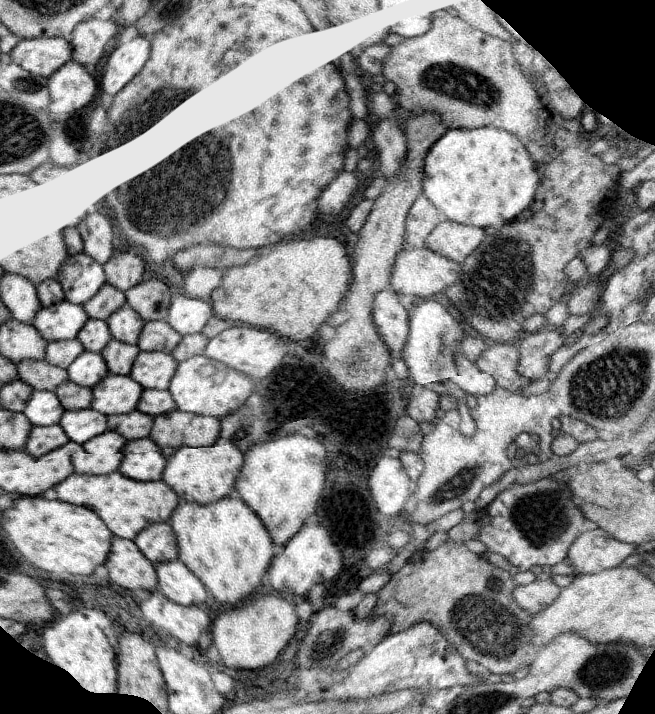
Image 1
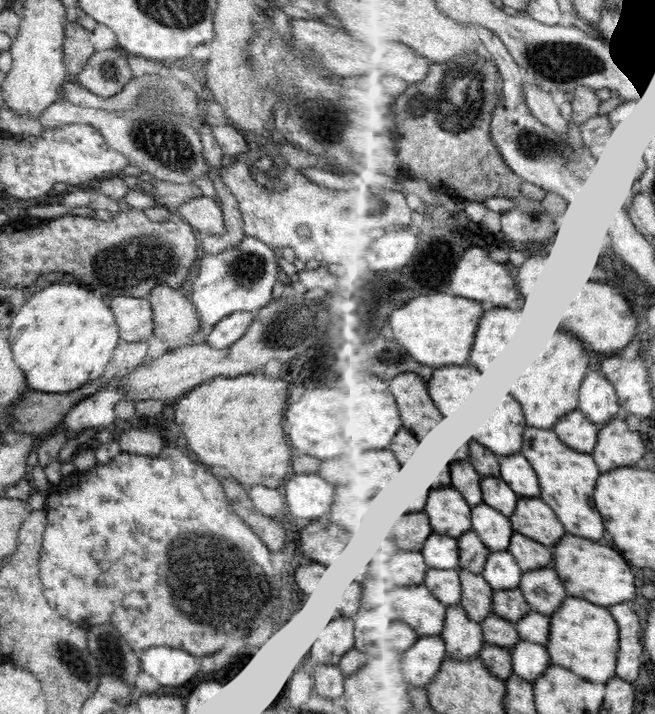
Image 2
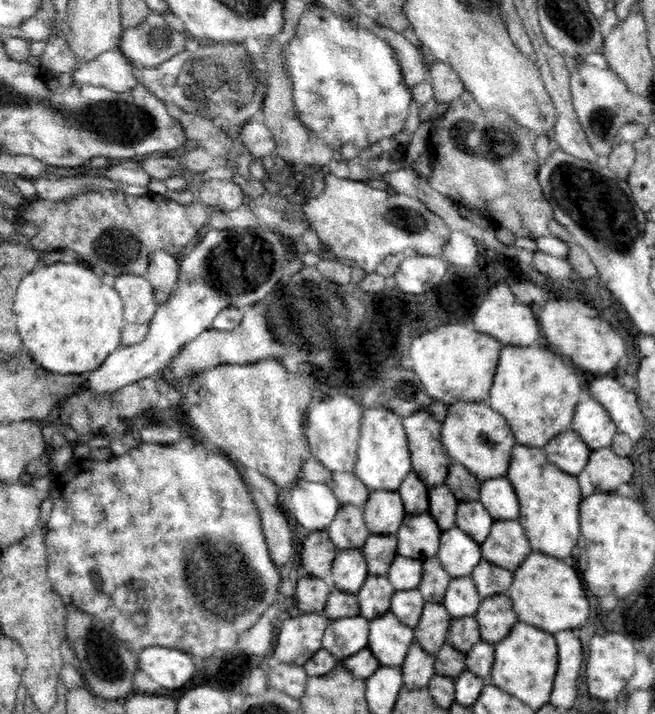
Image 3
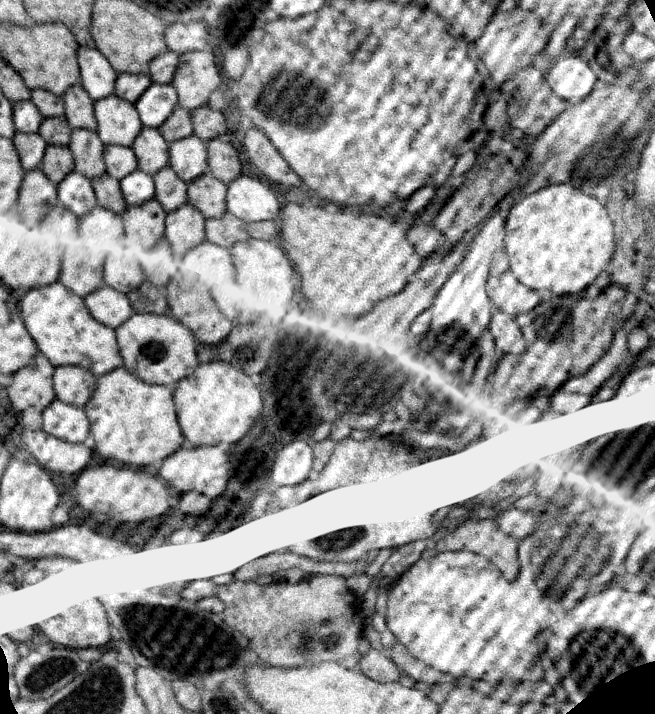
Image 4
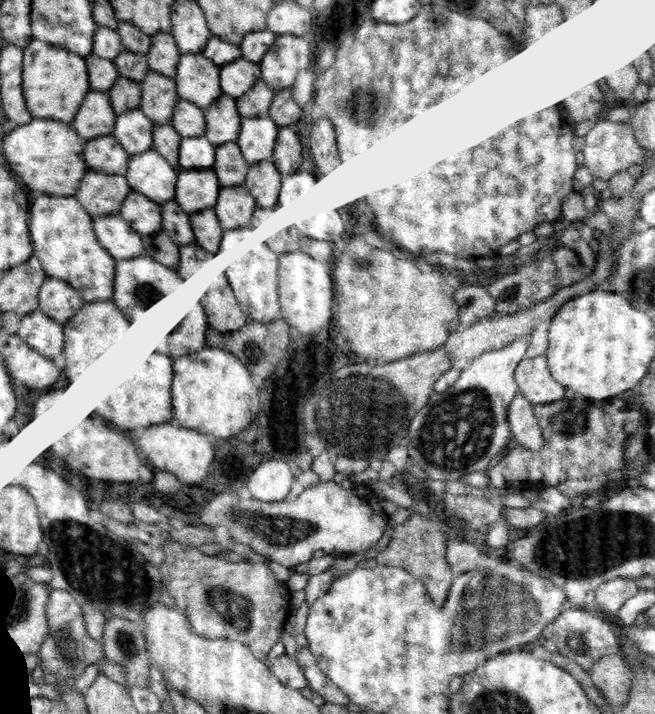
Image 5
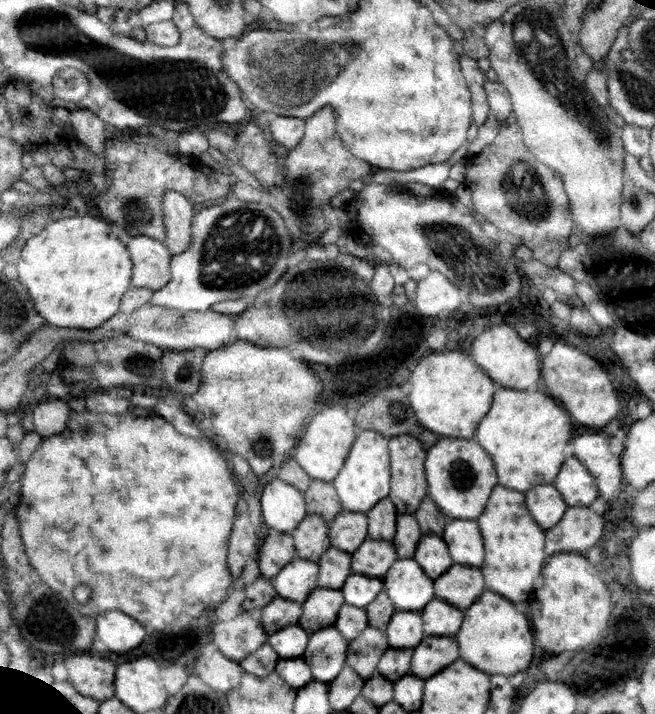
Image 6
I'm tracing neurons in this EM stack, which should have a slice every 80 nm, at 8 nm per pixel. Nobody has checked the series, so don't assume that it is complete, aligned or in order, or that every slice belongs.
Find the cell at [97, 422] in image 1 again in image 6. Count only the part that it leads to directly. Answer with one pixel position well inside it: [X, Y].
[410, 587]

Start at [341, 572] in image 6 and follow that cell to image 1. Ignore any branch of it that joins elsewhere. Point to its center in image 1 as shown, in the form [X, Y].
[119, 358]

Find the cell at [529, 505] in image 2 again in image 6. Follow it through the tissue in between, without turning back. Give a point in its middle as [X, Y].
[460, 586]

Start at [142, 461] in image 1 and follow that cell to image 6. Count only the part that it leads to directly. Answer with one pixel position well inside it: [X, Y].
[463, 540]

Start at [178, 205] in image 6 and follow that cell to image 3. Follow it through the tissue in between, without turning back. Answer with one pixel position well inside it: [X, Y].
[165, 269]

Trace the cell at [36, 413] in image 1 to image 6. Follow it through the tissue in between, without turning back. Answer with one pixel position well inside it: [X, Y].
[405, 631]

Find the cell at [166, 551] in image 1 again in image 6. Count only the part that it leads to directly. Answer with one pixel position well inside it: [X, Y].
[546, 507]

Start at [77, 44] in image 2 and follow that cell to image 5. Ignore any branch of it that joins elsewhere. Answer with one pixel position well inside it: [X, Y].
[610, 675]

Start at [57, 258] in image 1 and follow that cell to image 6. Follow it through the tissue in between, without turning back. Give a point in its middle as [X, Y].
[263, 709]

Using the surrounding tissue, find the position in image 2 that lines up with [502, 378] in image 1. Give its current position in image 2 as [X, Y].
[240, 231]

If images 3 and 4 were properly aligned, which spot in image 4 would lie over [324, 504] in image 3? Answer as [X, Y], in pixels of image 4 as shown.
[242, 207]

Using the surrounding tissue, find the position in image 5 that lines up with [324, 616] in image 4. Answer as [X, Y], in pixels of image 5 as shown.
[252, 600]

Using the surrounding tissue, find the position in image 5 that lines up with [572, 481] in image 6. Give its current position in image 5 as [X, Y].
[44, 331]

